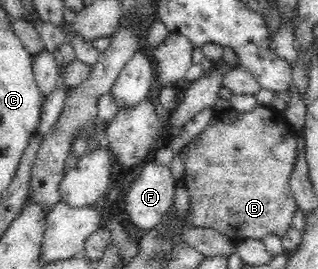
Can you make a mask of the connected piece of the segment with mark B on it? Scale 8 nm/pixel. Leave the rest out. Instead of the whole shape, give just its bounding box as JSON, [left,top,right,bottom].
[182,105,297,241]

